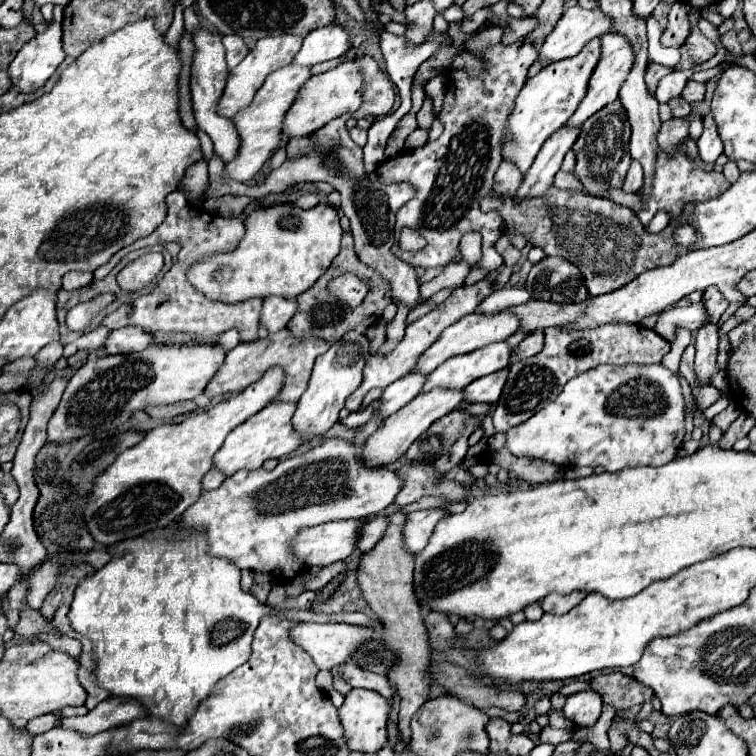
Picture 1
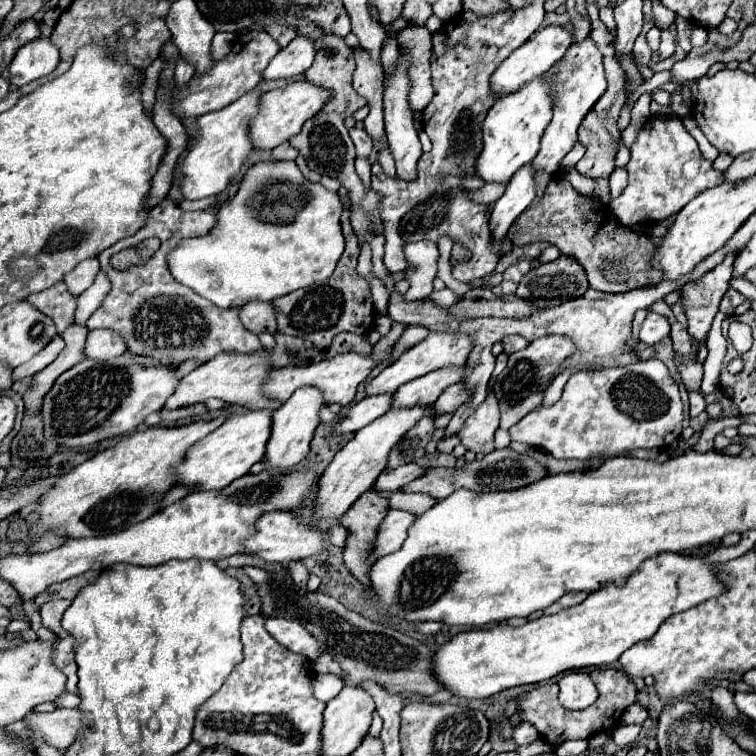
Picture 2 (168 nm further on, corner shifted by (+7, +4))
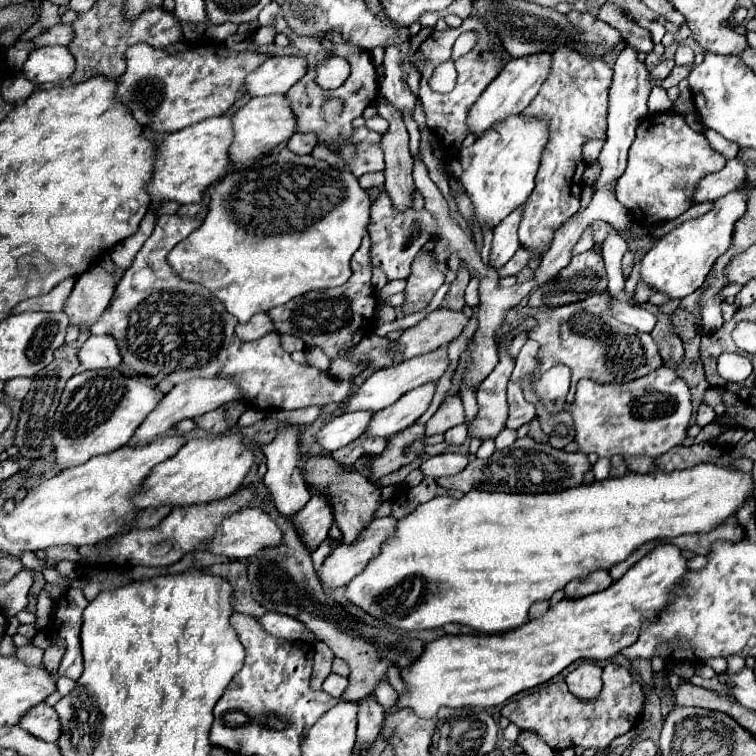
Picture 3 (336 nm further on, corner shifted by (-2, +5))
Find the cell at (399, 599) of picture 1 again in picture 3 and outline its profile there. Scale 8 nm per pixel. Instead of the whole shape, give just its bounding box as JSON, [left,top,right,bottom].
[304,455,380,543]

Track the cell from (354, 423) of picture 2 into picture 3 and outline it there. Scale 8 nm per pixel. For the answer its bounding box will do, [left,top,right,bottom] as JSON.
[316,413,372,453]

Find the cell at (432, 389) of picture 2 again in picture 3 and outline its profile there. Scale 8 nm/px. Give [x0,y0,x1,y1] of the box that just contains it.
[364,383,436,439]

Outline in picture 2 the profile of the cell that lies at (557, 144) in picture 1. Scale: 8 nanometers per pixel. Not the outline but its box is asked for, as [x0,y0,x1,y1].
[489,162,537,252]

